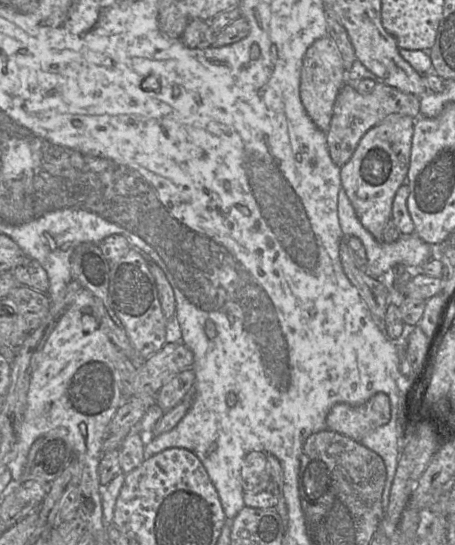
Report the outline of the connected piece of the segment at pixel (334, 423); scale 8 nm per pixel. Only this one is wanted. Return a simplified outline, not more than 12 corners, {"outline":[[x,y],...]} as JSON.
{"outline":[[388,396],[335,404],[326,429],[360,442],[386,424]]}

